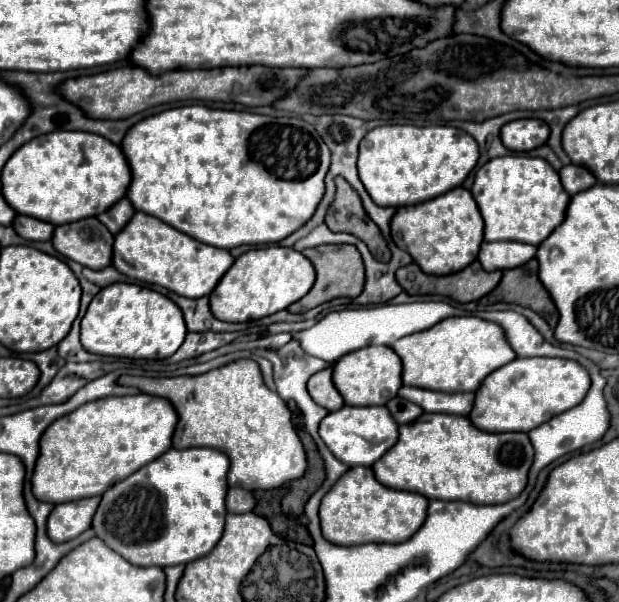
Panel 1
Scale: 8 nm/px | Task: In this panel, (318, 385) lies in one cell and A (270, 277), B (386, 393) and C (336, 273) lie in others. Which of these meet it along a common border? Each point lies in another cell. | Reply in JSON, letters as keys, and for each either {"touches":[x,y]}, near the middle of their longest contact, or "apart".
{"A":"apart","B":{"touches":[336,387]},"C":"apart"}

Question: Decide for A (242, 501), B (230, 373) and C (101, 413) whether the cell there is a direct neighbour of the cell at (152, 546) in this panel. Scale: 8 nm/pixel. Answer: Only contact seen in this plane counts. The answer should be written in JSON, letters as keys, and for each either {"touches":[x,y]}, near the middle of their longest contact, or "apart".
{"A":{"touches":[224,500]},"B":{"touches":[215,449]},"C":{"touches":[136,471]}}

